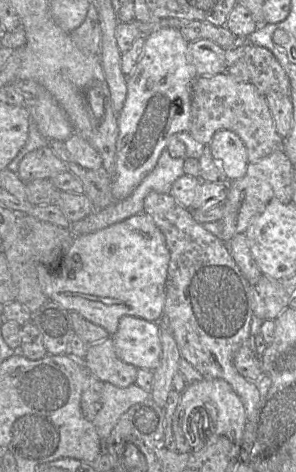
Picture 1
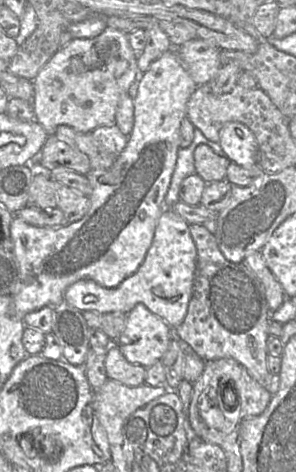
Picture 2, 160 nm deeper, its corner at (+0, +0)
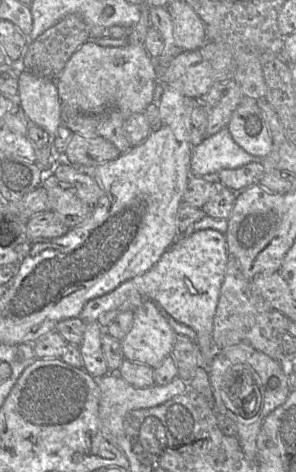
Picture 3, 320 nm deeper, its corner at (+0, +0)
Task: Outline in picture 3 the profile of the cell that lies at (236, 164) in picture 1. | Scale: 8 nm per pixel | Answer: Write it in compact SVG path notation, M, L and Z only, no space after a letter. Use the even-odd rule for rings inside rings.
M243 97L227 129L233 140L252 156L264 158L272 150L268 122L256 99Z

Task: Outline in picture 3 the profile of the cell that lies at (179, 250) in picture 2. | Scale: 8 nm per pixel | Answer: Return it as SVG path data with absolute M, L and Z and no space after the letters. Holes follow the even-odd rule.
M204 229L181 234L150 270L88 301L79 318L96 321L103 313L120 306L130 295L139 293L176 321L191 327L196 332L200 365L210 363L217 350L212 340L213 320L229 257L225 235L219 231Z

